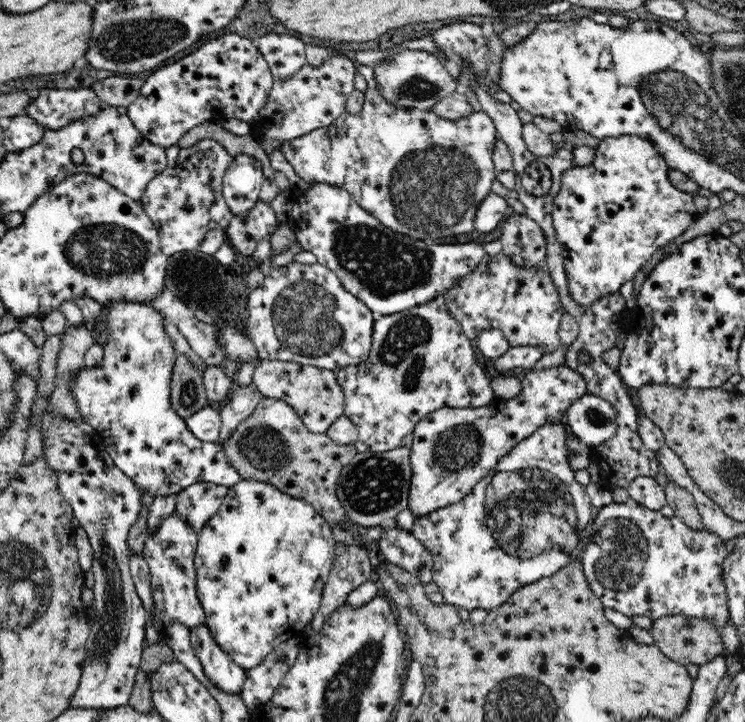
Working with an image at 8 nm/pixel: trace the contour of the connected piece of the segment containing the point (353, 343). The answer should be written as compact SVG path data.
M296 261L289 262L284 266L276 267L265 276L265 280L260 288L255 288L248 296L248 333L252 345L258 352L261 359L282 360L284 362L299 363L304 366L314 366L320 369L335 371L342 369L344 366L356 366L368 358L372 346L373 322L375 320L374 313L354 295L346 292L337 274L334 271L322 266L321 263L300 264Z

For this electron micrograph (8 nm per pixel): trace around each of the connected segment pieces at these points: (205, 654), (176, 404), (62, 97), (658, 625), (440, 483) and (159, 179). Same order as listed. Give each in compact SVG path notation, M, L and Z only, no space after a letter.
M206 623L192 626L190 641L210 681L214 681L226 693L240 693L247 670L238 666L232 657L218 645Z
M180 354L177 357L170 387L170 397L173 408L185 420L198 410L210 406L203 370L200 370L200 366L196 366L186 354Z
M41 88L33 101L26 105L25 114L35 118L47 130L60 130L78 119L92 118L108 106L96 89L52 90Z
M677 614L655 619L649 630L653 636L653 643L674 662L682 665L696 664L700 667L712 662L718 656L727 655L722 631L708 617L689 617L685 614Z
M563 365L542 371L529 370L520 379L523 382L523 390L516 398L498 399L487 406L472 409L445 407L428 414L418 422L413 430L411 446L408 448L412 475L407 507L415 518L422 518L435 510L461 501L519 442L526 440L546 424L554 426L564 423L566 410L581 396L586 395L588 390L582 376Z
M202 139L196 142L194 146L182 148L178 144L166 149L168 165L166 169L157 174L148 184L144 195L139 201L150 220L158 229L160 246L166 256L174 256L178 252L198 249L205 234L212 229L225 229L230 219L234 216L225 198L223 197L223 180L233 157L219 143L210 139Z

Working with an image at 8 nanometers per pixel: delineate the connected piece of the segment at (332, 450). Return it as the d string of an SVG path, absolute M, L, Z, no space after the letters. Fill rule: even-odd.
M266 397L249 418L233 428L222 448L241 480L262 482L309 502L331 527L341 526L344 530L362 527L350 519L336 492L342 468L359 453L356 445L343 445L334 442L327 433L309 431L286 402Z

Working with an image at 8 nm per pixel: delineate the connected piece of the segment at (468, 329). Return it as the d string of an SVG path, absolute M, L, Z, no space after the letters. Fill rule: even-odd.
M504 254L488 256L476 267L472 274L462 278L446 295L447 305L453 317L462 327L463 334L474 339L482 329L500 329L508 339L510 347L530 346L544 351L544 355L559 350L563 343L559 336L559 324L566 309L562 306L558 289L548 270L526 270L518 268Z

